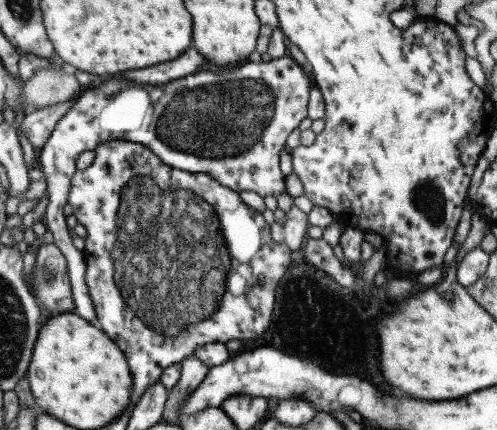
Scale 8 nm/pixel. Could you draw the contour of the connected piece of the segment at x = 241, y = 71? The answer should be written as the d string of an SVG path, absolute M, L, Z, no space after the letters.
M283 56L276 62L243 62L233 67L203 68L187 77L179 77L175 81L153 84L125 83L115 77L102 80L95 87L86 89L78 101L63 114L55 124L43 147L37 150L37 160L41 164L42 175L45 178L47 205L43 219L46 231L51 233L53 244L60 250L66 261L68 279L72 291L75 309L71 313L98 327L95 310L85 285L85 261L80 251L72 245L71 232L65 226L61 209L67 203L70 183L75 171L75 159L83 151L94 151L98 143L107 140L123 140L144 145L168 166L189 173L203 172L216 179L221 185L233 191L254 191L262 198L265 195L277 197L286 193L284 175L278 164L278 153L285 144L287 135L298 127L306 116L309 88L313 85L301 67L291 57Z

